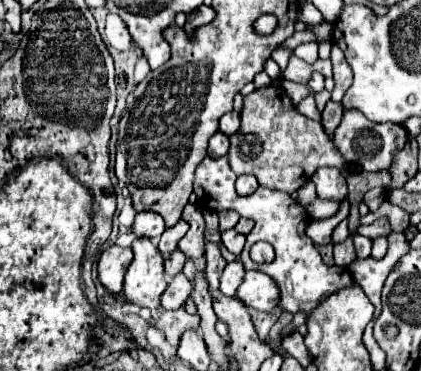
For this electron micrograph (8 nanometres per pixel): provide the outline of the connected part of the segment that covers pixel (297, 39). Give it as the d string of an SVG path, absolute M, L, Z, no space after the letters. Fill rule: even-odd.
M304 29L304 31L296 31L290 39L286 39L284 43L282 43L282 47L288 47L288 49L296 49L298 45L302 45L302 43L308 43L308 41L316 41L316 35L310 31L310 29Z

